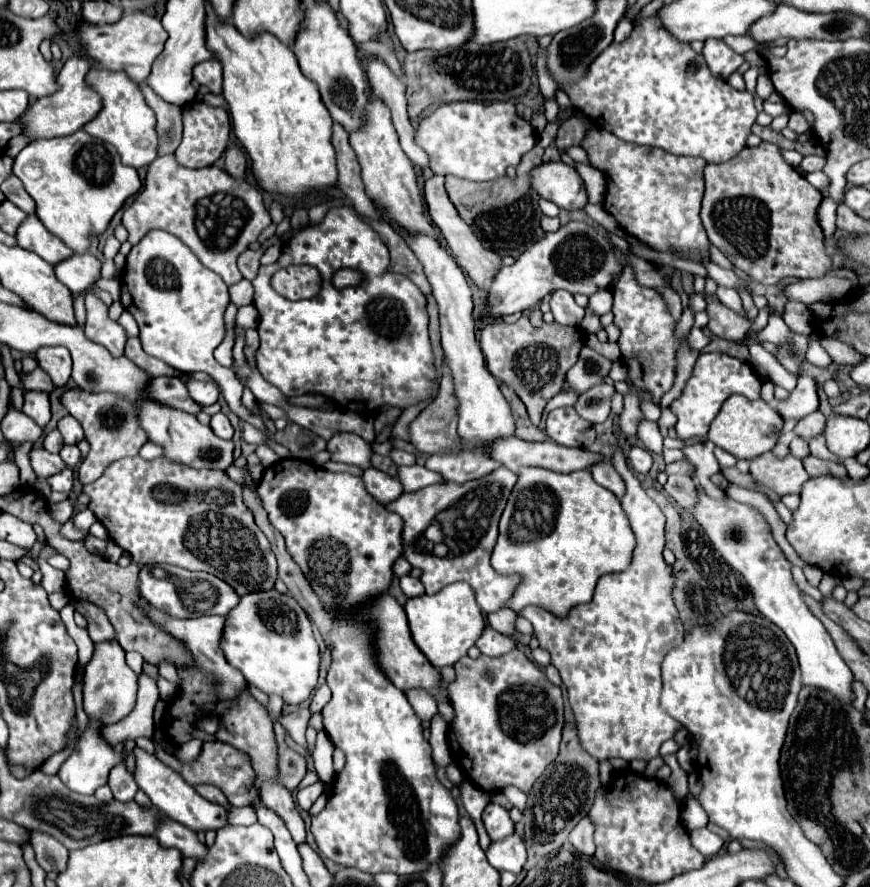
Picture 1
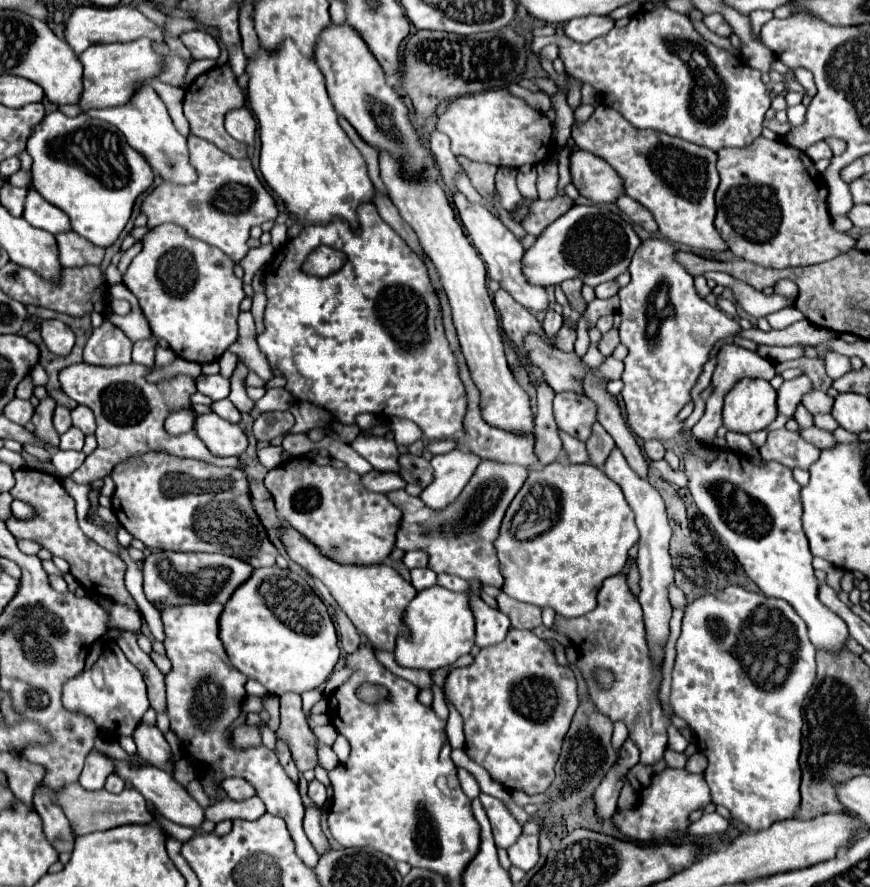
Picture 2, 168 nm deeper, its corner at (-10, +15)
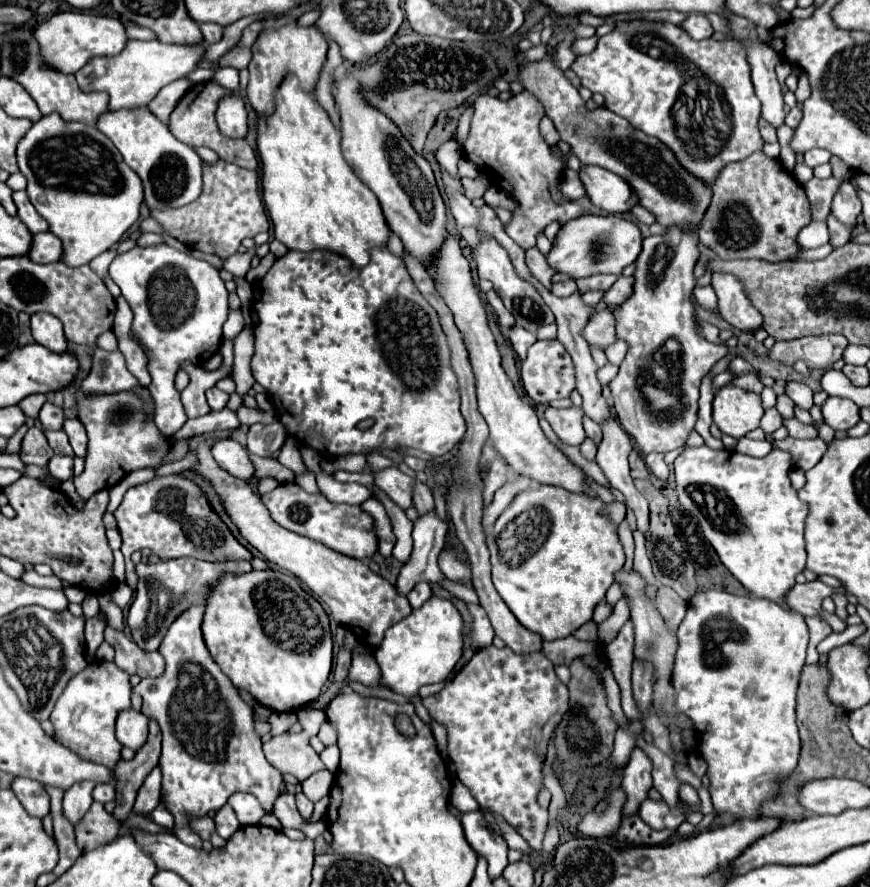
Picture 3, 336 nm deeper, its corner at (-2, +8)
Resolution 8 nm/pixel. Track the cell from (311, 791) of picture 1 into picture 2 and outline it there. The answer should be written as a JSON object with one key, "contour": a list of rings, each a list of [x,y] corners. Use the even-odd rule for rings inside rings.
{"contour":[[[312,780],[312,782],[308,784],[308,796],[310,796],[310,800],[312,800],[314,804],[318,804],[318,806],[324,806],[324,804],[326,804],[326,788],[324,788],[318,780]]]}

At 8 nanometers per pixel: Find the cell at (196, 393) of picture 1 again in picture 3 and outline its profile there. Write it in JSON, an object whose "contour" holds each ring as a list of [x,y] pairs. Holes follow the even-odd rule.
{"contour":[[[212,387],[206,391],[206,399],[208,399],[208,405],[212,411],[220,411],[228,401],[228,393],[220,391],[218,387]]]}

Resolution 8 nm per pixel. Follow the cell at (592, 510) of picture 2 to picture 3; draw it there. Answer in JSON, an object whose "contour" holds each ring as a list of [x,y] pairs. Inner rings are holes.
{"contour":[[[538,485],[534,489],[522,491],[514,497],[514,501],[506,507],[506,511],[496,519],[494,527],[486,533],[486,545],[490,549],[490,561],[492,561],[492,583],[496,587],[496,591],[500,593],[500,597],[504,599],[504,603],[510,607],[510,611],[514,613],[514,617],[530,631],[540,633],[542,639],[560,639],[560,637],[568,637],[572,631],[576,631],[580,625],[584,625],[586,621],[592,619],[592,611],[598,605],[598,601],[604,599],[608,587],[614,583],[614,575],[622,569],[626,555],[622,549],[622,543],[618,539],[618,525],[626,519],[626,505],[620,501],[612,501],[612,503],[604,503],[598,497],[588,497],[586,493],[572,493],[566,491],[562,487],[554,487],[554,485]]]}

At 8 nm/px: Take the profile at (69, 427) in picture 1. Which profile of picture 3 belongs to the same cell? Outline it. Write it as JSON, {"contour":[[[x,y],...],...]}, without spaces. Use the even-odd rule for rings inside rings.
{"contour":[[[66,419],[64,421],[64,431],[66,431],[68,439],[70,439],[70,445],[74,447],[74,453],[84,457],[86,455],[86,443],[88,443],[84,425],[78,419]]]}

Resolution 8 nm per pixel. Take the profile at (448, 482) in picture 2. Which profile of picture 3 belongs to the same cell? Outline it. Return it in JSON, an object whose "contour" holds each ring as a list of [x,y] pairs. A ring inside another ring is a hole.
{"contour":[[[436,511],[418,515],[414,521],[414,551],[408,565],[402,567],[396,587],[406,595],[418,581],[446,581],[446,575],[436,563],[436,553],[442,551],[446,543],[448,525],[438,517]]]}

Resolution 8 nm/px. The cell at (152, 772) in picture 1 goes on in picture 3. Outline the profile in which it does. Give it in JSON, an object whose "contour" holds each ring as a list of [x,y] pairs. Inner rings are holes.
{"contour":[[[134,709],[122,711],[116,719],[116,739],[124,747],[138,751],[148,739],[148,717]]]}

